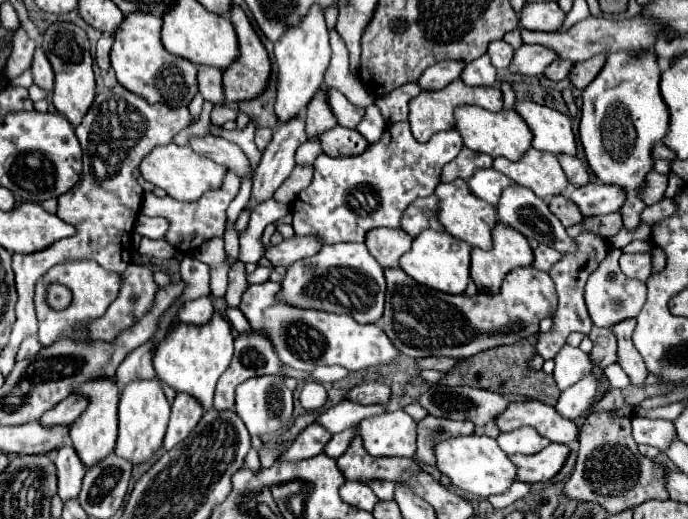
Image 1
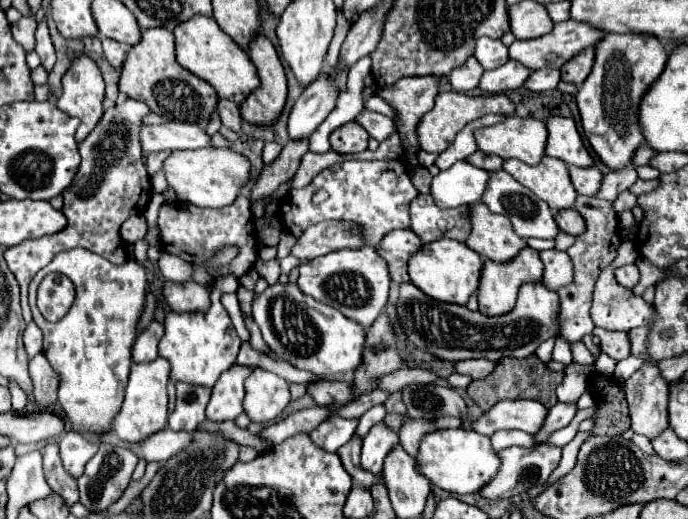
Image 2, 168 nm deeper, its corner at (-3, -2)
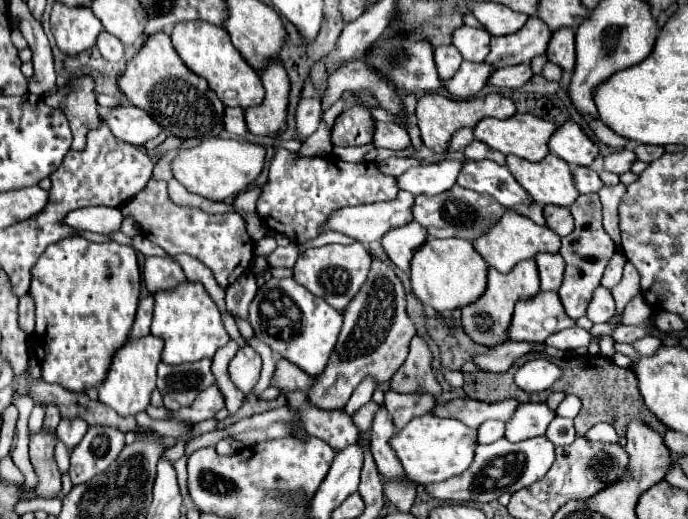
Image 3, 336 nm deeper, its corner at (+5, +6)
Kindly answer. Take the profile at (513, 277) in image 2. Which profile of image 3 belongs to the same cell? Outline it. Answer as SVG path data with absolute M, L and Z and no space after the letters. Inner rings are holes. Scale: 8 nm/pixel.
M534 259L528 261L520 261L516 263L514 271L508 275L500 275L500 271L492 271L492 267L488 269L488 289L486 293L472 305L462 309L462 331L474 341L480 343L484 347L496 347L508 341L508 327L512 321L512 313L514 313L514 305L520 299L530 299L540 291L538 285L538 271L536 271L536 263Z

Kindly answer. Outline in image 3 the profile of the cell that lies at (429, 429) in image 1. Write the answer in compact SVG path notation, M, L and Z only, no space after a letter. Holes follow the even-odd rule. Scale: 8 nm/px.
M386 391L384 405L388 413L392 415L394 425L400 429L404 427L410 419L420 417L424 413L430 413L436 401L432 399L430 393L396 393L396 391Z

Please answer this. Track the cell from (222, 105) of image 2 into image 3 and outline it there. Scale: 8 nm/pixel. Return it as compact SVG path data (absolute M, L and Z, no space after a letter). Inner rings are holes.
M226 109L224 115L224 129L232 135L232 137L246 137L248 135L248 127L244 121L244 111L240 109Z

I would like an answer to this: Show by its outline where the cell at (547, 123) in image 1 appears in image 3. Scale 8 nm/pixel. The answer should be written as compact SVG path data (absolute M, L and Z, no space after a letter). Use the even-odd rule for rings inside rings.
M574 121L560 125L552 135L552 141L548 143L548 147L550 147L550 153L558 155L570 165L588 167L598 157L598 145Z

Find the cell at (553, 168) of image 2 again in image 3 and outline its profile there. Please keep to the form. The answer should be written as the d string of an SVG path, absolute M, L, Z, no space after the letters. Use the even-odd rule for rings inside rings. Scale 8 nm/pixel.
M508 155L506 167L514 179L524 187L524 191L540 205L562 205L570 207L580 195L570 165L556 155L546 155L540 163L530 163L526 159Z

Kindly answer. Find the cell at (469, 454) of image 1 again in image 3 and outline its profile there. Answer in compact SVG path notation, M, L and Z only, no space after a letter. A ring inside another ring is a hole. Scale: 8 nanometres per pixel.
M430 413L414 417L390 439L390 447L396 451L396 457L400 459L406 477L420 485L438 483L452 475L464 473L472 463L476 445L478 441L474 429L464 427L464 423L460 423L458 419L440 419Z

